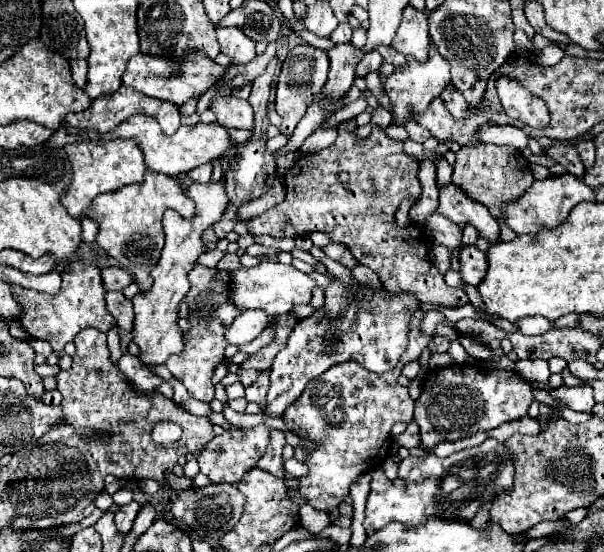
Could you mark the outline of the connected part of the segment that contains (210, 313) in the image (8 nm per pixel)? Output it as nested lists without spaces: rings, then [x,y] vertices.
[[[195,264],[193,270],[189,272],[189,282],[191,288],[185,296],[185,302],[189,306],[189,330],[183,332],[183,352],[169,358],[167,360],[167,368],[171,374],[181,380],[185,384],[185,388],[189,390],[189,394],[197,400],[203,402],[211,402],[213,400],[213,386],[211,386],[211,376],[213,370],[217,368],[219,362],[223,362],[223,352],[227,348],[227,340],[225,340],[225,332],[231,326],[231,322],[235,320],[235,316],[241,314],[241,310],[233,304],[233,300],[229,298],[229,272],[227,270],[219,270],[219,268],[205,268],[203,264]]]

